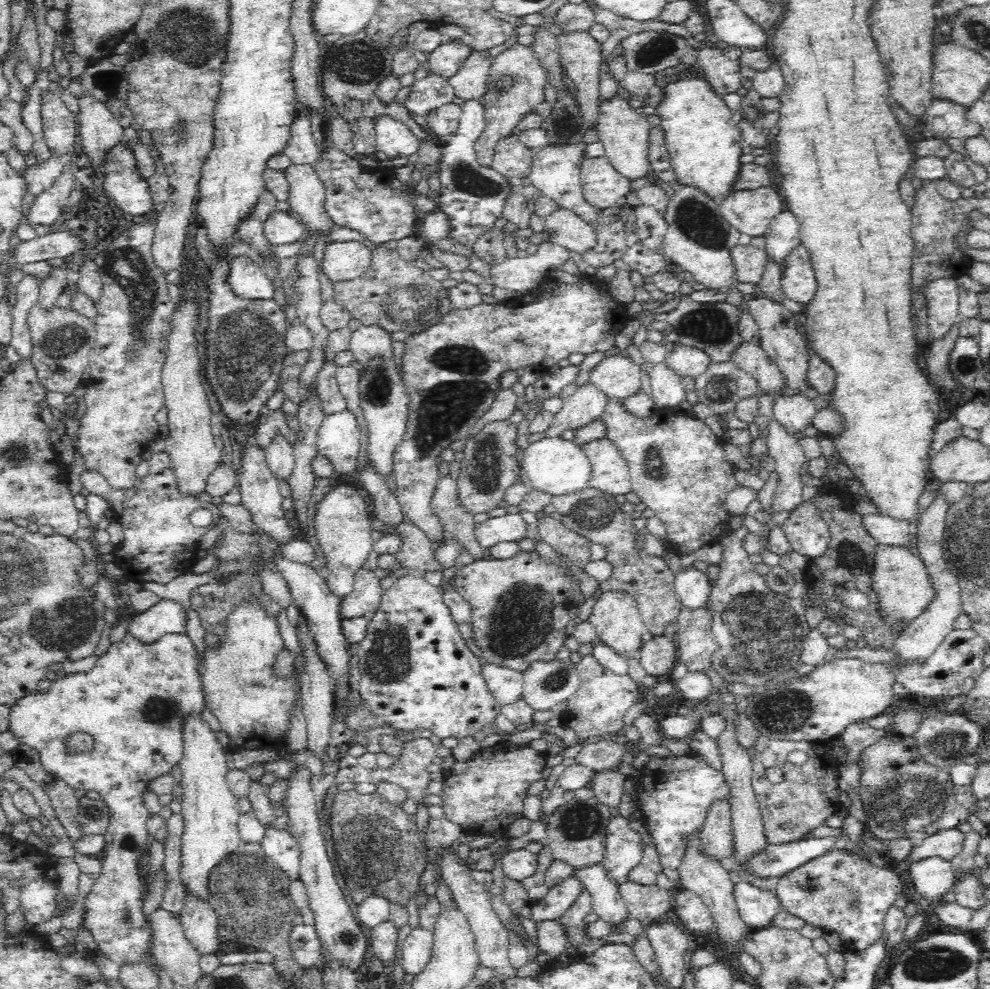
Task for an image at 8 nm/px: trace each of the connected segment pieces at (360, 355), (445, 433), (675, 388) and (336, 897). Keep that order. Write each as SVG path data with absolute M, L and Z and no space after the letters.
M363 324L352 332L349 349L362 366L372 357L392 357L392 334L377 324Z
M584 275L575 276L575 281L564 281L555 280L556 286L554 290L550 292L542 292L537 289L535 292L528 292L523 294L511 301L498 302L497 304L486 304L483 301L480 304L474 305L472 308L466 308L462 310L452 309L442 316L442 320L438 321L438 324L426 328L422 332L416 332L408 335L405 339L405 351L403 355L403 372L405 375L405 385L408 388L408 393L410 395L409 404L409 415L407 422L407 429L402 439L402 442L396 447L393 454L394 466L393 472L395 475L395 483L397 484L396 491L393 493L398 497L403 518L406 521L414 523L418 528L422 529L428 536L429 539L434 543L438 540L442 540L442 532L444 532L444 527L441 520L436 516L436 513L432 511L430 507L430 500L432 500L432 494L434 494L434 488L436 488L436 482L438 482L438 476L441 471L444 470L444 465L441 461L441 453L443 450L450 448L450 444L454 440L460 440L466 438L473 427L477 424L478 418L482 416L497 398L498 391L502 389L500 386L500 378L502 378L502 373L508 370L518 370L521 367L529 366L538 373L545 373L552 366L556 365L559 360L564 358L568 359L570 354L578 352L578 354L592 354L592 352L604 352L610 350L614 346L616 334L620 332L630 317L627 314L627 307L624 303L614 300L614 297L610 294L607 288L606 282L600 280L594 275Z
M656 364L649 373L651 394L657 407L670 408L686 400L686 388L678 375L667 371L665 364Z
M298 765L293 768L289 780L289 795L287 796L288 826L291 836L300 846L301 861L299 878L304 882L308 894L308 904L312 914L314 914L314 931L318 935L320 944L321 967L326 965L328 969L350 969L357 972L361 965L362 958L369 945L368 933L365 928L352 915L352 910L344 899L344 894L336 878L330 863L330 858L326 855L325 838L320 833L320 818L317 814L315 793L311 785L313 774L308 767Z

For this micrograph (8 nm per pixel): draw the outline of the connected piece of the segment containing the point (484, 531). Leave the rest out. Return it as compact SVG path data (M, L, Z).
M520 513L490 517L475 525L474 534L480 546L488 550L502 541L520 542L526 536L526 522Z

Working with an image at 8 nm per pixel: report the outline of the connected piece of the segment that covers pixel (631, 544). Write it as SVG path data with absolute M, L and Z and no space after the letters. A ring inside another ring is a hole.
M590 486L585 491L572 493L569 495L560 495L551 497L551 504L548 511L558 512L563 524L570 530L578 533L580 536L589 537L594 542L601 544L605 547L606 557L605 560L610 563L613 568L612 575L604 584L600 584L596 590L595 596L598 598L604 592L626 592L634 598L637 603L637 608L641 614L641 618L645 623L647 631L653 634L653 637L664 634L668 625L676 623L679 618L680 612L683 610L683 605L675 594L675 575L672 570L665 564L662 557L651 557L645 549L640 545L637 548L636 539L640 530L636 529L633 525L632 514L625 513L611 494L599 491Z

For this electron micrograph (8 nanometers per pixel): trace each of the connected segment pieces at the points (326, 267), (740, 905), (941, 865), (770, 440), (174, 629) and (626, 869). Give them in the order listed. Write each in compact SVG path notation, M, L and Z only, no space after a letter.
M330 242L323 250L321 269L332 283L338 280L354 280L370 268L371 260L370 247L362 243Z
M740 881L735 884L733 895L740 918L754 930L773 926L774 916L784 912L774 890Z
M938 857L927 858L912 863L909 870L915 894L930 902L944 900L944 896L953 888L955 878L951 861L943 861Z
M773 414L768 422L767 452L775 460L775 471L779 474L772 513L790 512L805 501L800 470L807 458L799 439L791 435Z
M161 599L155 606L131 618L127 633L151 644L165 635L187 635L188 614L182 604Z
M618 813L610 819L607 828L605 853L602 867L606 878L614 886L620 886L628 881L628 874L640 864L642 858L643 844L640 833L630 827L629 820Z

